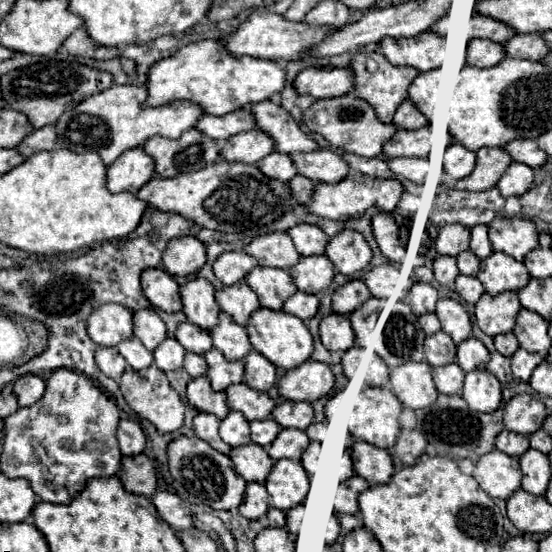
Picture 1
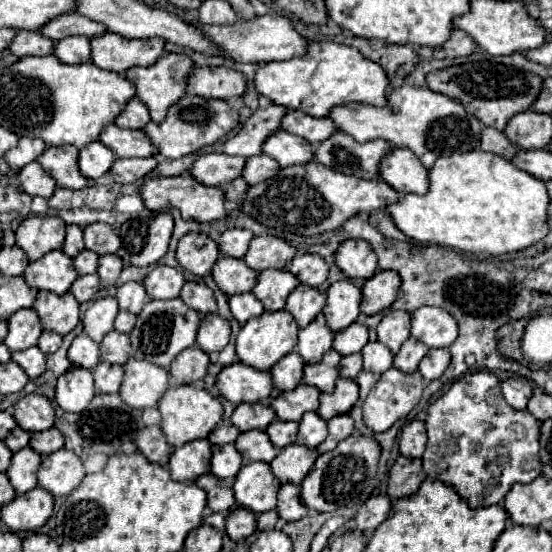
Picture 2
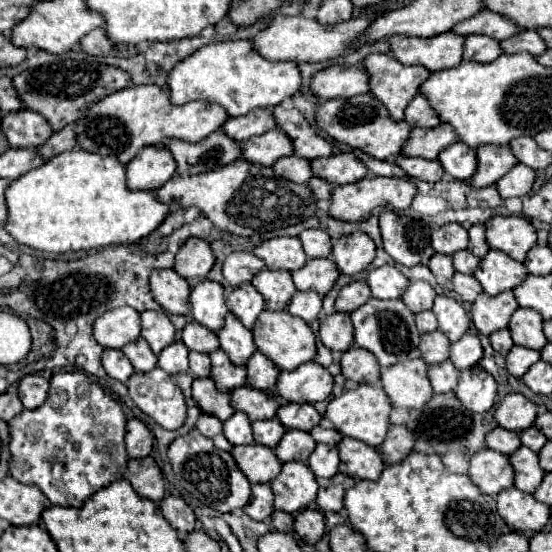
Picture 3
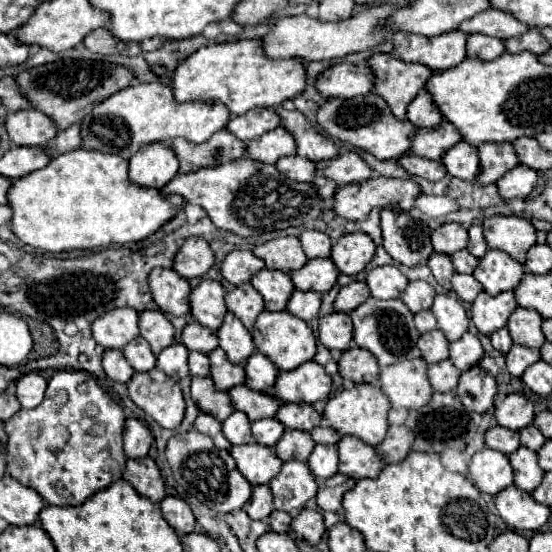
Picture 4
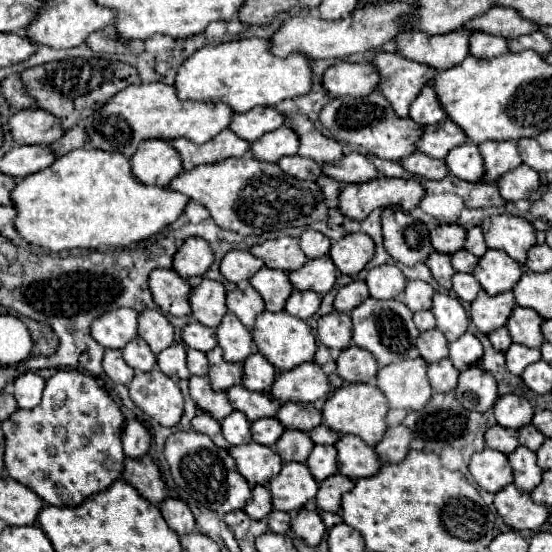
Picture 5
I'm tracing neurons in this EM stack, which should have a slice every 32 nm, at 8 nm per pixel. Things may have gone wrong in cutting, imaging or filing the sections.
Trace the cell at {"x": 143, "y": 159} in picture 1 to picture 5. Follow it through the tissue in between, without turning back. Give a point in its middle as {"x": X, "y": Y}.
{"x": 156, "y": 164}

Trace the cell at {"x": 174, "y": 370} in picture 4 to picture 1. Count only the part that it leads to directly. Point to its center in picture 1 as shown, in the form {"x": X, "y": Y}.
{"x": 170, "y": 356}

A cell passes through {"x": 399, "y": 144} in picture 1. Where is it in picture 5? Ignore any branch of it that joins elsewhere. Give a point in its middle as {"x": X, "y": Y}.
{"x": 437, "y": 141}

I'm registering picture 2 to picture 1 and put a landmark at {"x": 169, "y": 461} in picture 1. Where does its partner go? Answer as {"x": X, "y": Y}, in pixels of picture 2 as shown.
{"x": 375, "y": 463}

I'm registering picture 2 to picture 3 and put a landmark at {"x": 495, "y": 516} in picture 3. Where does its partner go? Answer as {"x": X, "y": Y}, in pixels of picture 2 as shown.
{"x": 56, "y": 516}

